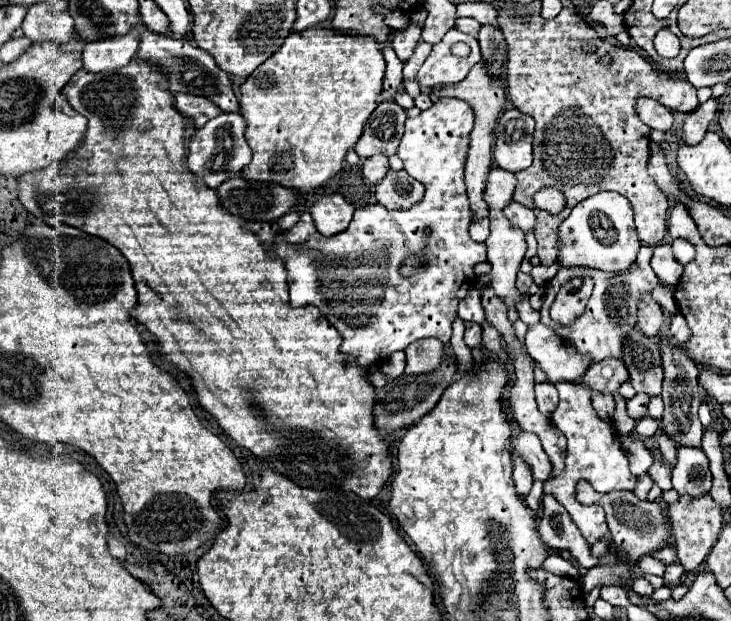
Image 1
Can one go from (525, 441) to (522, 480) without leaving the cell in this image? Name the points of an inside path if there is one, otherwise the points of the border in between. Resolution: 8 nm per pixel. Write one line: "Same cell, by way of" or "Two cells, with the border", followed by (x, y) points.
Two cells, with the border (513, 459), (521, 458), (524, 462), (526, 462), (526, 464), (528, 464), (530, 470), (532, 471), (533, 480)

